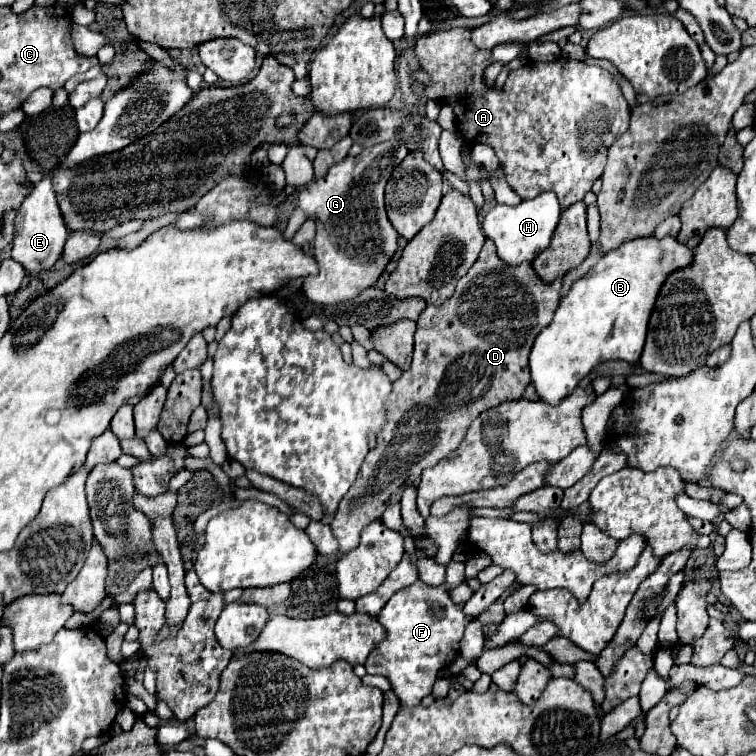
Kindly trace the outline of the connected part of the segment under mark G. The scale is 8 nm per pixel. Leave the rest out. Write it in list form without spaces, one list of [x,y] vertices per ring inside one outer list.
[[[394,137],[386,143],[362,149],[358,157],[346,157],[342,163],[330,167],[326,177],[312,181],[308,187],[300,191],[298,209],[302,209],[308,219],[316,221],[316,239],[312,247],[314,247],[314,259],[318,263],[318,273],[308,275],[302,285],[302,293],[312,303],[336,305],[340,301],[354,299],[364,289],[372,287],[376,279],[382,275],[386,263],[390,261],[390,257],[398,247],[398,233],[388,221],[384,209],[384,187],[394,167],[400,165],[406,155],[408,155],[406,141],[402,137]]]

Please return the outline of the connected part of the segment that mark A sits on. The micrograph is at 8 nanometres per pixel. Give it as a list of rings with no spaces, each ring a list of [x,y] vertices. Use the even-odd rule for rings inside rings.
[[[466,27],[434,31],[418,37],[416,53],[422,61],[422,69],[428,71],[434,81],[434,85],[426,89],[426,97],[448,103],[456,109],[458,131],[468,143],[488,143],[496,151],[510,187],[522,199],[532,199],[544,191],[552,191],[558,195],[562,209],[582,201],[586,191],[590,191],[592,183],[604,171],[608,147],[628,129],[630,107],[618,81],[602,67],[590,67],[568,57],[558,57],[546,63],[526,61],[522,67],[512,69],[502,91],[496,91],[494,87],[488,87],[484,79],[484,67],[490,53],[482,53],[472,45],[470,29]]]

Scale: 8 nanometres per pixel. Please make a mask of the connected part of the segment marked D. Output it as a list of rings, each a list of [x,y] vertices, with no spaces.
[[[486,239],[476,263],[464,277],[458,279],[454,295],[442,305],[438,307],[428,305],[422,311],[416,329],[414,359],[410,369],[404,371],[402,377],[394,381],[390,403],[386,403],[386,425],[378,435],[378,445],[374,451],[366,455],[366,461],[362,463],[356,481],[352,483],[350,491],[342,497],[334,521],[330,523],[332,533],[338,541],[338,557],[358,547],[362,529],[372,521],[378,521],[390,505],[400,503],[404,489],[412,485],[414,479],[418,479],[426,467],[434,467],[438,461],[442,461],[450,451],[454,451],[460,445],[462,435],[466,435],[466,429],[482,411],[500,405],[502,401],[520,399],[522,391],[530,383],[528,379],[530,345],[534,343],[538,329],[550,323],[550,315],[554,313],[560,299],[562,279],[564,277],[556,277],[552,283],[546,283],[536,275],[530,263],[522,263],[518,267],[502,263],[496,255],[494,243]]]

